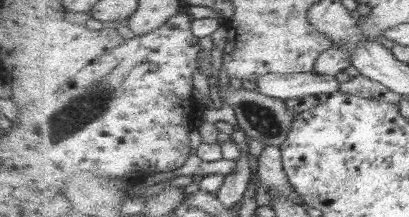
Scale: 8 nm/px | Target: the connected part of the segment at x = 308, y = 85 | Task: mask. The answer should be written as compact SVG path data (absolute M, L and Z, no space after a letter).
M314 70L295 74L271 73L256 81L259 93L281 100L317 94L331 96L339 92L341 86L334 76L317 74Z

